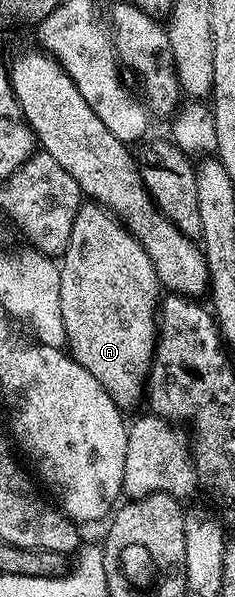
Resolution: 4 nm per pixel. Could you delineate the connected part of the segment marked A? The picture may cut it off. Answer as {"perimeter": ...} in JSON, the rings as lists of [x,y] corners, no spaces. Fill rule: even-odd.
{"perimeter":[[[87,201],[76,212],[76,220],[72,224],[72,236],[68,240],[68,248],[60,255],[60,316],[64,316],[64,332],[66,333],[66,346],[70,357],[75,358],[80,365],[88,368],[96,380],[112,396],[112,400],[120,408],[134,406],[137,402],[141,403],[144,398],[146,388],[146,378],[150,375],[150,365],[154,363],[154,345],[158,343],[158,308],[160,299],[163,297],[164,287],[158,280],[158,273],[140,240],[130,231],[129,227],[123,225],[121,219],[115,214],[110,213],[105,206],[97,202]]]}

